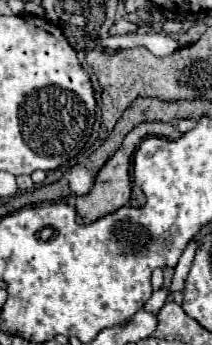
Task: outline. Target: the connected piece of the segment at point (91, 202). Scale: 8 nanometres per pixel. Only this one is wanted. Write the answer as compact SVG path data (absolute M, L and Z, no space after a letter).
M153 121L153 123L141 123L137 125L123 141L123 145L117 149L117 153L103 165L103 169L97 173L97 179L95 179L95 185L93 189L83 195L83 197L67 197L65 201L69 205L75 205L79 215L77 215L77 221L87 225L87 223L93 223L121 207L125 207L129 203L129 197L131 197L131 179L129 179L129 167L131 167L131 157L133 157L133 151L135 147L149 135L159 135L159 137L169 137L173 131L173 125L171 123L161 123L161 121Z

